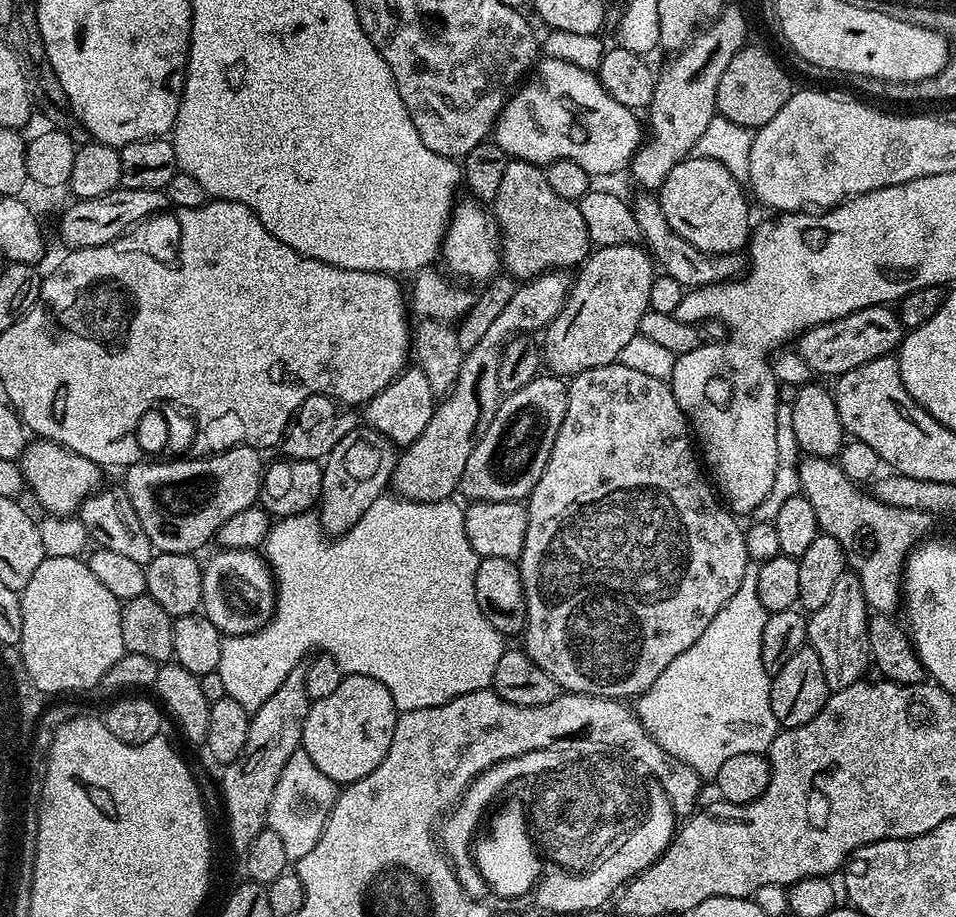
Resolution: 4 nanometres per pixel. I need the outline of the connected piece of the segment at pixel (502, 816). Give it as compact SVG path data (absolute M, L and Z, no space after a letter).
M507 801L492 820L490 830L477 842L476 868L482 874L485 887L502 898L516 898L533 891L543 875L543 859L535 841L527 833L525 811L520 803Z

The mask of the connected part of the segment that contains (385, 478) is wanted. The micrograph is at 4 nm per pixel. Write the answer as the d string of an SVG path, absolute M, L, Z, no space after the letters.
M361 426L350 430L350 434L346 434L346 438L342 438L342 442L338 442L338 446L334 446L334 450L330 450L330 454L324 457L322 461L324 477L322 478L318 515L320 527L329 537L335 538L349 532L358 522L358 518L362 518L362 514L370 510L370 506L374 506L377 498L385 495L386 489L392 482L392 471L396 468L397 455L398 452L394 445L382 434L378 434L378 430Z

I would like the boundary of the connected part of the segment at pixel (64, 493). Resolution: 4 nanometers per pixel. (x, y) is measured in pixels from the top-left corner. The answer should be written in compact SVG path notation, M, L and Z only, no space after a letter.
M33 439L19 458L20 473L24 476L27 491L36 495L36 500L53 517L71 517L87 496L101 487L100 465L74 454L69 448L55 444L52 440Z

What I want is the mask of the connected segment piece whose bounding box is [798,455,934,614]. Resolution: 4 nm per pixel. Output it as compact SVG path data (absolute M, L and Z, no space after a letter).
M805 455L799 461L800 492L814 506L814 514L820 523L823 535L834 538L838 546L842 546L844 558L849 569L852 568L855 579L859 581L861 594L869 609L876 614L892 614L901 607L902 585L904 582L904 565L908 563L908 553L929 535L934 523L933 517L918 510L902 510L898 506L886 506L886 502L876 499L875 495L863 492L861 485L855 480L848 480L842 474L839 463L835 459L822 456Z

